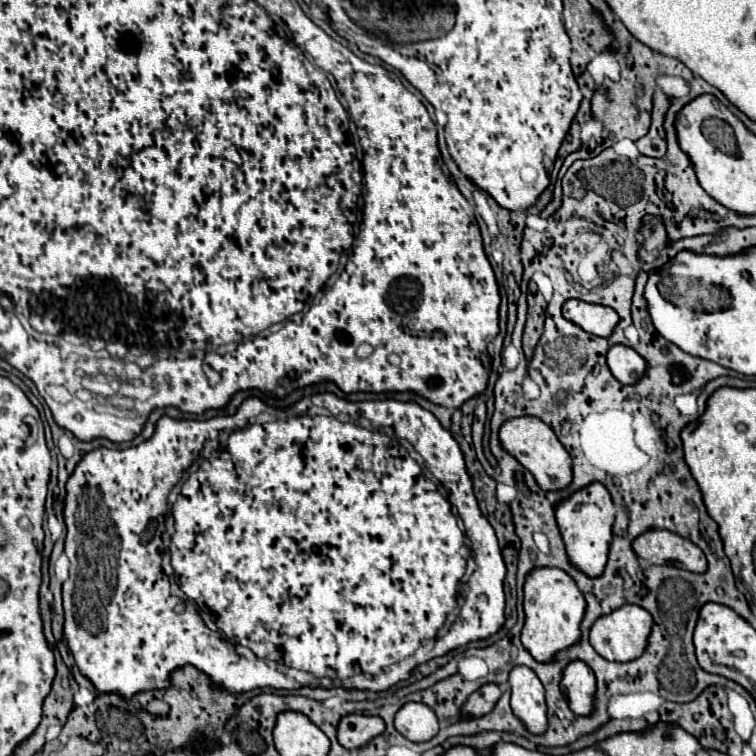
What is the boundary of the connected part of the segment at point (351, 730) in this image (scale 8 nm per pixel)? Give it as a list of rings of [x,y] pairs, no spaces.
[[[347,714],[337,726],[337,740],[343,748],[359,748],[367,744],[373,736],[383,734],[385,722],[379,716]]]

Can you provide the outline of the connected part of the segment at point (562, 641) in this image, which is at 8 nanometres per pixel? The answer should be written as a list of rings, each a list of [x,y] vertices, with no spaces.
[[[537,568],[529,572],[523,586],[523,610],[525,624],[521,630],[521,642],[539,662],[551,660],[557,650],[567,648],[581,638],[579,624],[585,614],[585,600],[575,580],[561,568]]]

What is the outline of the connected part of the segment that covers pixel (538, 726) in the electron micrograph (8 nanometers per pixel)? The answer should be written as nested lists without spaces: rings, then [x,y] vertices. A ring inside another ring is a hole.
[[[515,666],[509,672],[511,708],[523,720],[529,732],[543,734],[547,728],[545,690],[535,672],[527,666]]]

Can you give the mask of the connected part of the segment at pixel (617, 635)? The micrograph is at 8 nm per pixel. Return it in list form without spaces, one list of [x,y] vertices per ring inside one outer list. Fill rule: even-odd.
[[[625,604],[619,610],[605,614],[601,618],[597,618],[597,622],[593,622],[593,626],[589,630],[589,642],[595,648],[595,652],[601,654],[603,658],[615,660],[615,662],[629,662],[643,654],[651,626],[653,626],[653,618],[647,610],[643,610],[637,604]]]

